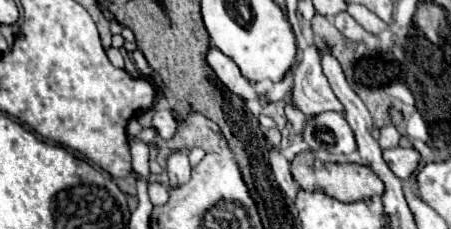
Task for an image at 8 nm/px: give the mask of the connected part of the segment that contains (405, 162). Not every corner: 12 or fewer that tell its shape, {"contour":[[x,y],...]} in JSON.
{"contour":[[415,148],[383,150],[395,176],[409,178],[421,156]]}

